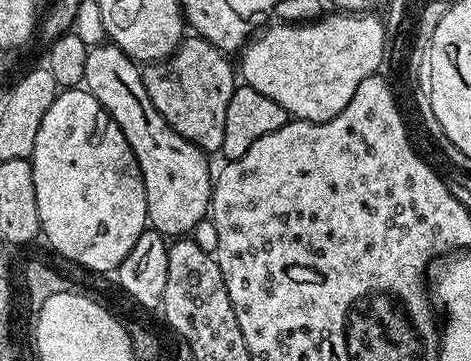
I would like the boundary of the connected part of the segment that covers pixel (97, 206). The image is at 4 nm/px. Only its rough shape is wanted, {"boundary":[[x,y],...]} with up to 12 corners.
{"boundary":[[84,87],[35,139],[41,233],[116,270],[147,228],[139,163]]}

